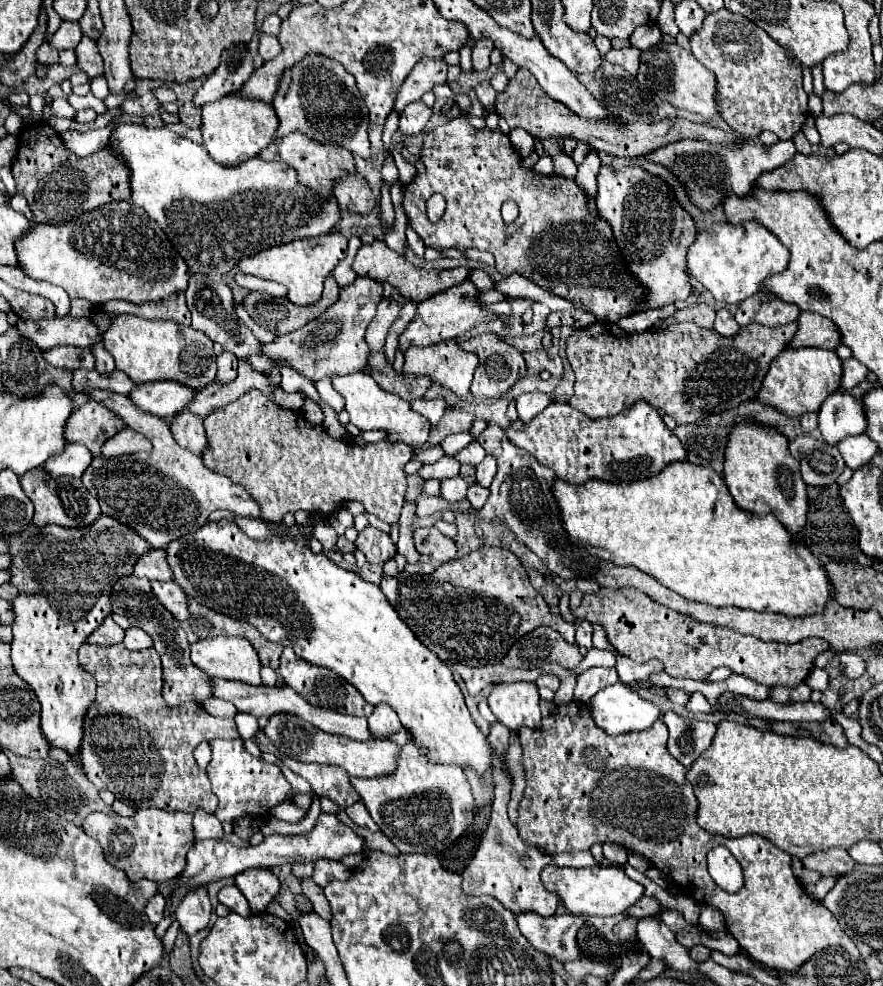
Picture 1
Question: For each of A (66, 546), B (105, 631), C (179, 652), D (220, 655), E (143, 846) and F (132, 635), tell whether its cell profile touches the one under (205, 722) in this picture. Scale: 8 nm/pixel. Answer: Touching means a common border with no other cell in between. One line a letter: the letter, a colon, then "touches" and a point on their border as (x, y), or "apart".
A: touches (94, 697)
B: touches (102, 645)
C: touches (162, 686)
D: apart
E: touches (166, 810)
F: touches (134, 649)

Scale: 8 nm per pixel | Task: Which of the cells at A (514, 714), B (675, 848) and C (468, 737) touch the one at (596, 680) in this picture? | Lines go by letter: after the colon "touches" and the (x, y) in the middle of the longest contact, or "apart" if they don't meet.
A: apart
B: touches (580, 701)
C: apart

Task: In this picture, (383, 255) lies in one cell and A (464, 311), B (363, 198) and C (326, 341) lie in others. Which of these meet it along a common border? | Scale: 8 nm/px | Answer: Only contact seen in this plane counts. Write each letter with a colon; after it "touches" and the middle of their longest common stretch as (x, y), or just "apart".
A: touches (443, 291)
B: apart
C: touches (369, 277)

